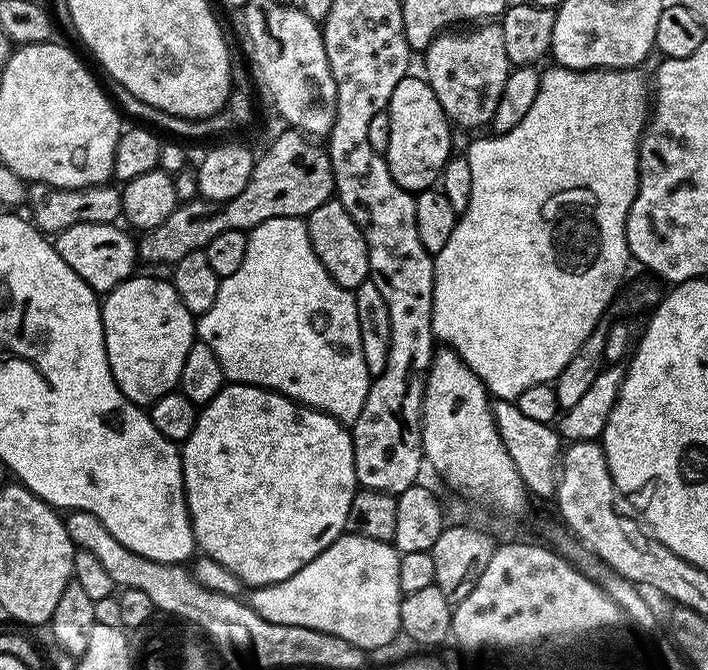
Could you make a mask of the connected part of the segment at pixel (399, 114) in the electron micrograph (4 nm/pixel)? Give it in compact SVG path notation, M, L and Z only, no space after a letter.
M404 76L402 82L394 86L394 94L390 94L386 109L390 118L390 146L386 153L388 169L394 182L413 194L424 192L439 181L448 157L454 152L454 128L442 110L442 102L434 98L434 90L430 90L428 81L416 76Z

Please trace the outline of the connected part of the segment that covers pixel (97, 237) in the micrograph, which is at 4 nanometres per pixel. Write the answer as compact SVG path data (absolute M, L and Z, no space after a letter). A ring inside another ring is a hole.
M79 224L55 233L54 243L62 262L78 274L98 294L107 294L124 280L131 280L137 271L138 244L131 240L122 229L111 224ZM136 268L136 269L135 269Z

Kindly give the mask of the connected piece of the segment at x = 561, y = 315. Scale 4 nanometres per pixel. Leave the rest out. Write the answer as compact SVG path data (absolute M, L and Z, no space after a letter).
M552 66L549 72L545 71L540 77L538 96L534 98L534 106L530 106L530 114L526 114L526 118L522 118L522 122L518 122L518 126L514 126L514 130L499 134L488 134L485 140L474 141L469 146L468 151L466 151L471 173L470 202L465 212L458 216L454 226L454 234L450 234L450 239L447 240L446 246L442 246L442 250L435 253L434 256L432 334L439 343L440 340L444 343L441 345L447 346L451 351L458 353L468 363L470 370L478 376L496 400L511 400L514 402L518 398L518 394L522 394L522 390L530 390L530 386L555 382L558 374L562 374L562 370L566 370L566 362L570 362L570 358L574 358L574 354L578 354L578 346L582 346L582 342L586 342L586 338L590 338L590 334L596 328L601 327L602 321L600 319L603 318L604 311L611 306L612 299L615 298L616 291L619 290L620 283L623 282L624 275L628 272L630 257L628 255L628 243L626 242L626 218L630 214L630 206L638 194L638 186L640 185L640 136L644 132L644 125L647 124L650 115L650 84L649 81L647 84L639 76L640 74L639 71L627 68L592 68L588 72L579 72L578 70Z

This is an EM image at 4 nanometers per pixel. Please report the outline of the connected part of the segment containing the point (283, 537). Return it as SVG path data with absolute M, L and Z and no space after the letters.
M225 383L224 389L210 403L199 409L194 430L182 445L180 461L184 467L184 493L197 549L203 555L214 558L214 562L222 562L222 566L226 566L226 570L230 570L246 586L253 588L266 586L274 582L282 582L290 578L290 574L298 574L298 570L302 570L306 562L318 558L318 554L322 554L326 546L330 546L338 537L345 535L350 502L358 491L352 433L345 425L339 424L333 416L320 412L317 408L307 408L305 404L299 404L296 400L272 392L268 388Z

